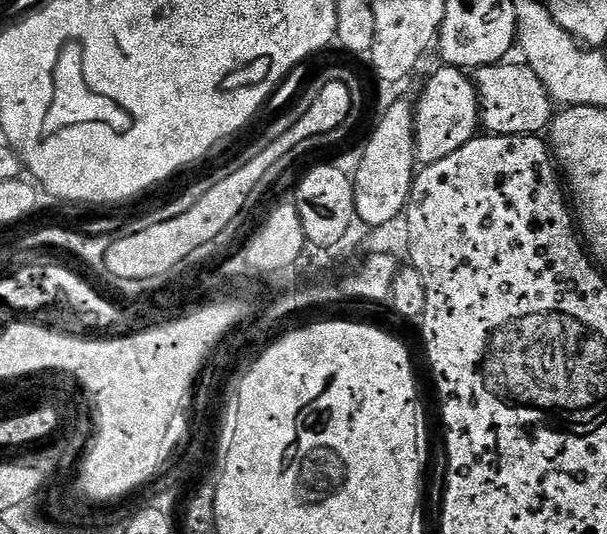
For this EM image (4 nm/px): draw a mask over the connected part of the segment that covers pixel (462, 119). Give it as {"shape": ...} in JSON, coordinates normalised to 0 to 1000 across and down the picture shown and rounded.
{"shape":[[[738,122],[722,127],[708,144],[694,187],[684,193],[685,303],[694,309],[730,301],[730,294],[769,272],[789,245],[789,187],[781,150],[774,142],[771,148],[761,127]]]}

